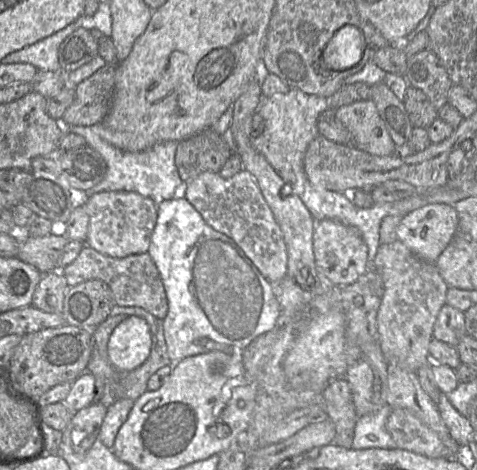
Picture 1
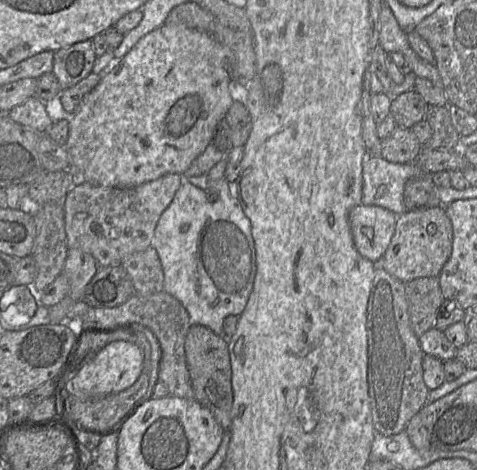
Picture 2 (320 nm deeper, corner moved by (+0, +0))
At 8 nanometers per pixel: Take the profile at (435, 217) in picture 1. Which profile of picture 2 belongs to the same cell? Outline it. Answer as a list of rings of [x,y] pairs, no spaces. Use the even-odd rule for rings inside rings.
[[[446,206],[418,208],[398,215],[391,242],[378,266],[402,283],[417,278],[438,277],[453,247],[451,221]]]

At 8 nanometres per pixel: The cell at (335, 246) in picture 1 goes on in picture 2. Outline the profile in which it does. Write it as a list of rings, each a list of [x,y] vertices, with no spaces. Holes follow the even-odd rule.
[[[364,204],[355,206],[349,212],[348,221],[354,245],[376,267],[394,235],[397,217],[383,207]]]

